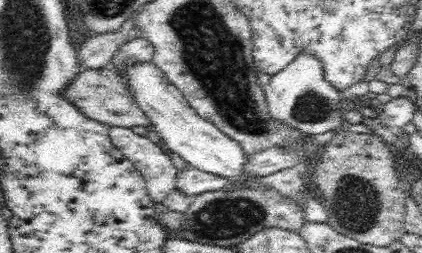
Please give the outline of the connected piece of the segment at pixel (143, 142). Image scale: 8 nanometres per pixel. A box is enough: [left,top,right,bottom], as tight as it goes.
[108,126,180,202]

